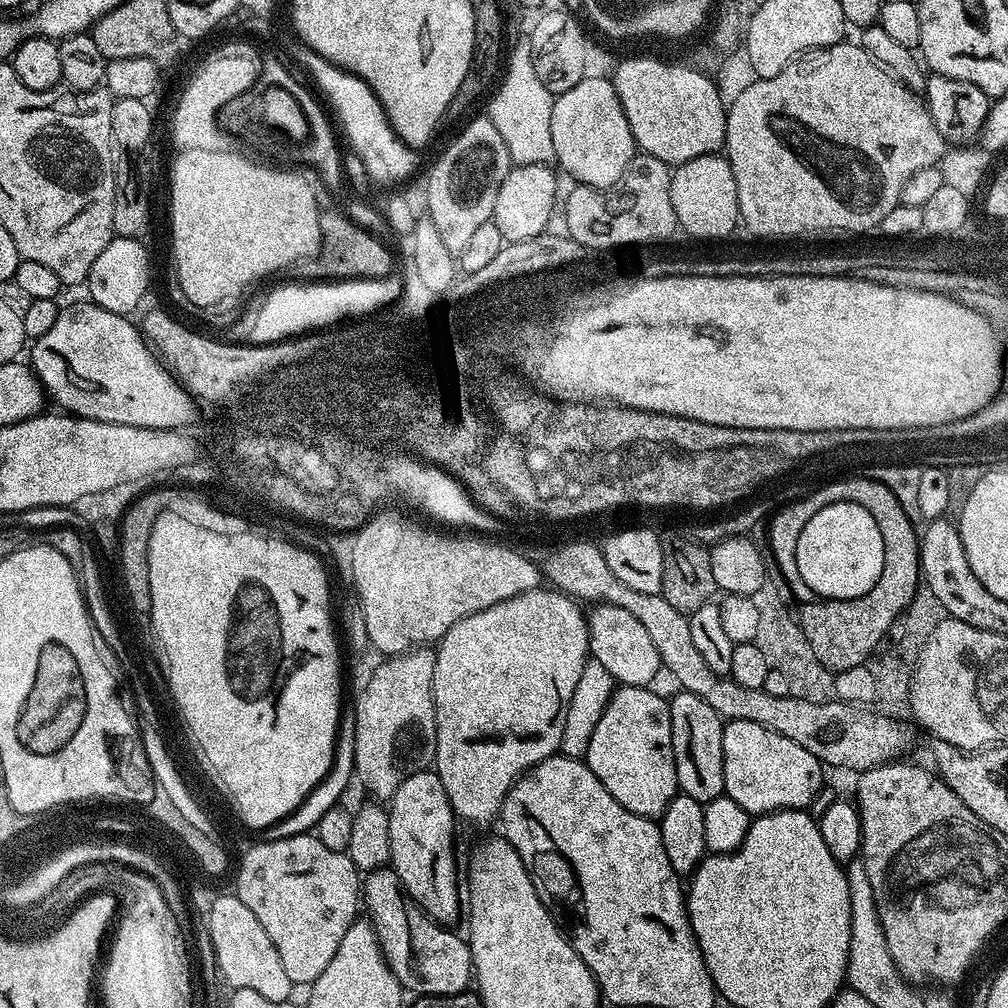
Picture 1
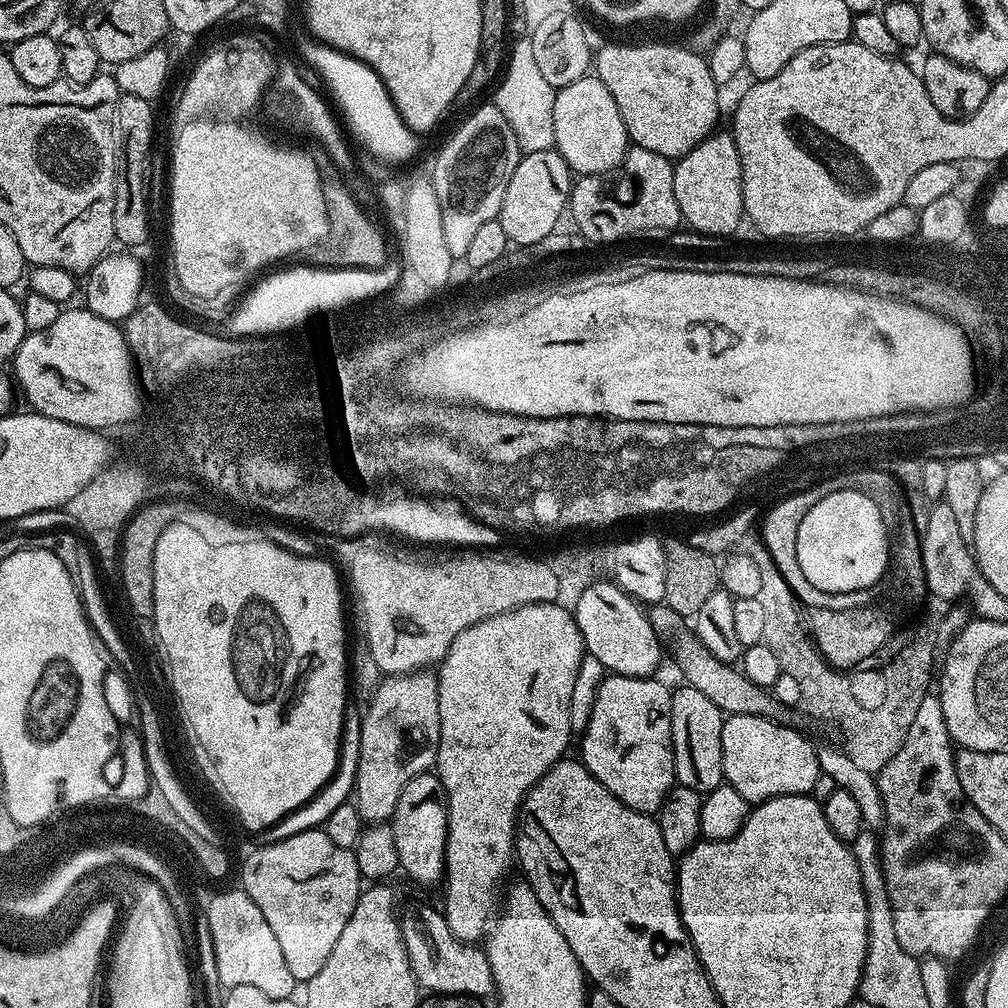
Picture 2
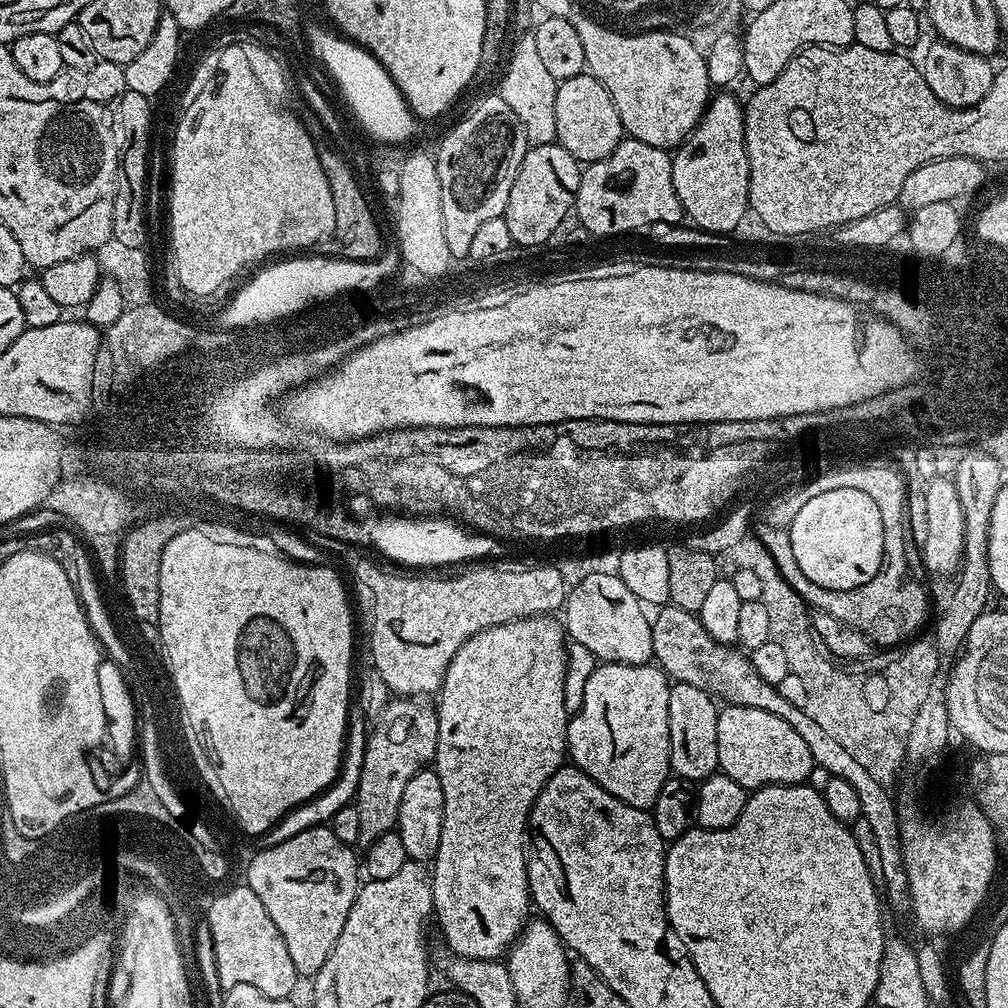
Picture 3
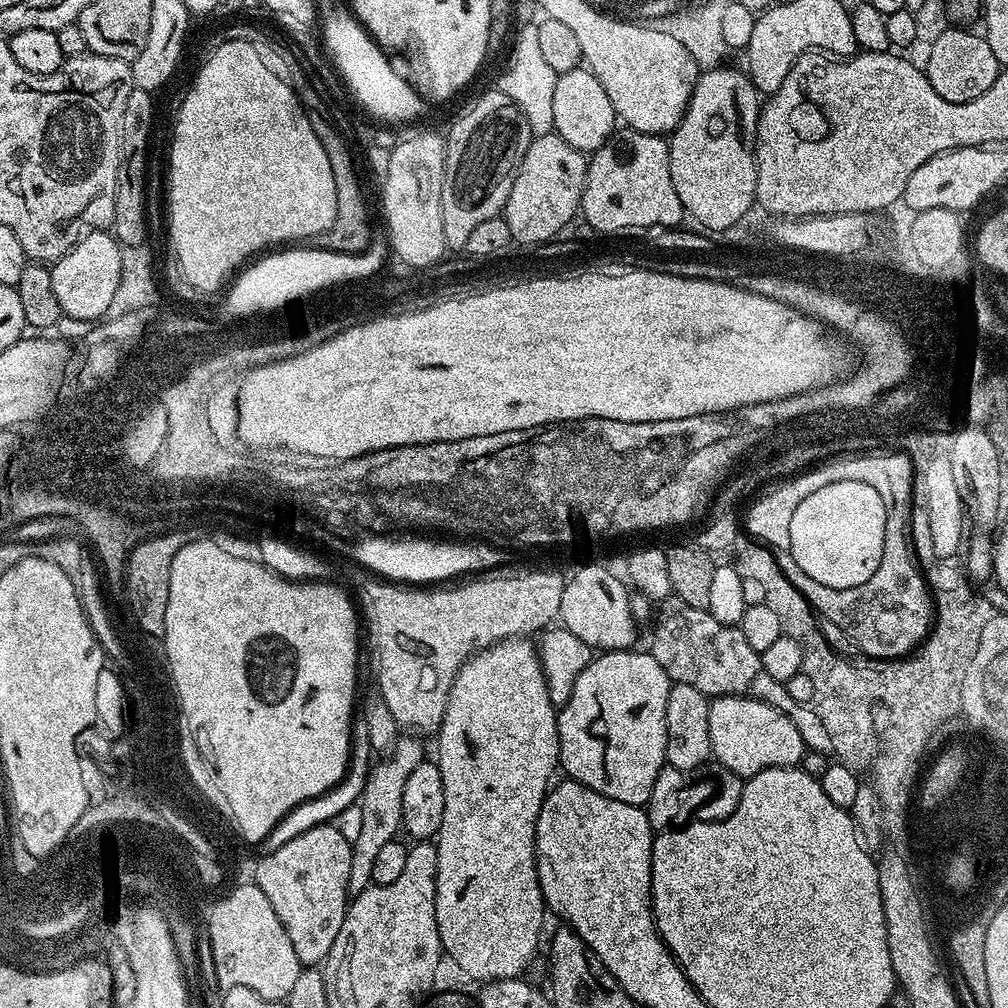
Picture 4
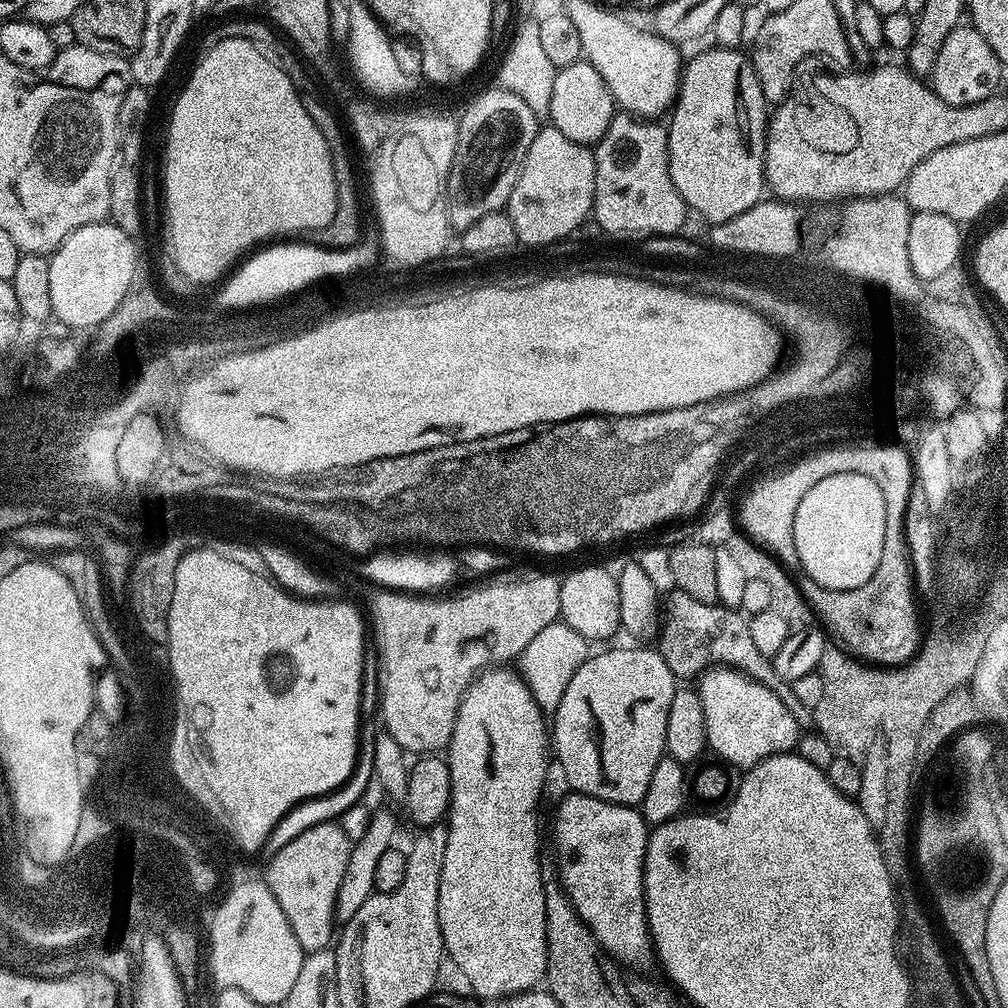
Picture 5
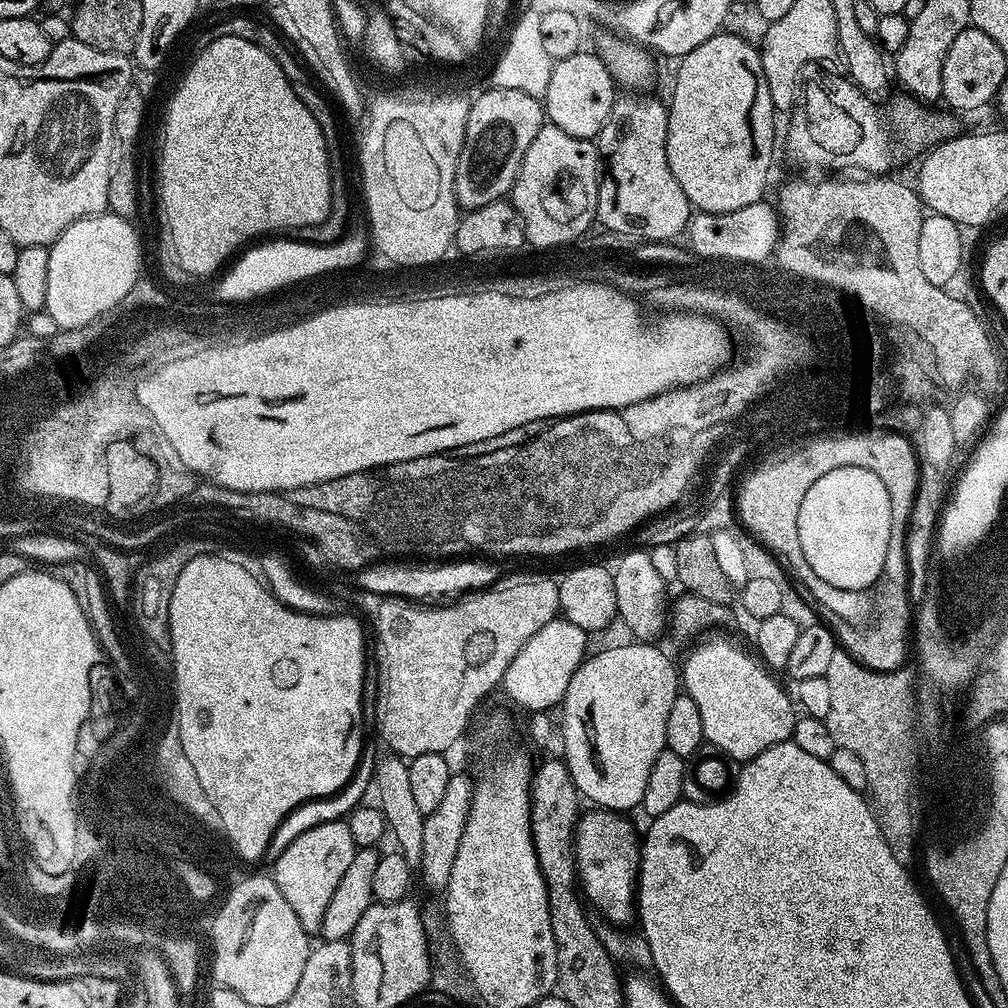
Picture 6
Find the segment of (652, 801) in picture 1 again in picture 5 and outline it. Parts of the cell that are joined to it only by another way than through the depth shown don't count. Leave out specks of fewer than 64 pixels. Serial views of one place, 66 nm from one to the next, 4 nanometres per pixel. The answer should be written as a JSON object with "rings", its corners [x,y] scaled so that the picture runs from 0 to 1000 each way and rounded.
{"rings":[[[627,642],[631,643],[607,643],[604,647],[593,648],[592,651],[591,648],[584,650],[583,655],[577,657],[577,661],[573,661],[569,673],[565,673],[565,681],[562,681],[562,688],[558,688],[558,696],[554,696],[554,700],[547,707],[546,742],[550,747],[551,757],[553,754],[556,757],[557,764],[560,765],[560,774],[564,778],[563,781],[566,785],[576,786],[589,792],[597,792],[601,796],[633,800],[645,780],[645,771],[649,768],[649,760],[653,760],[653,756],[661,748],[659,741],[661,736],[661,712],[665,712],[665,696],[669,696],[669,688],[673,686],[673,675],[667,670],[665,662],[661,661],[661,657],[655,652],[650,642]]]}

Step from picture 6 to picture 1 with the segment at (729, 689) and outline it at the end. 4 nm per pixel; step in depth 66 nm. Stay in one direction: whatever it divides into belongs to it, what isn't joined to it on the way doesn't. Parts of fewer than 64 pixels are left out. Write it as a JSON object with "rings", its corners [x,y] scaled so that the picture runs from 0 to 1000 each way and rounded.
{"rings":[[[721,715],[716,744],[718,789],[744,808],[775,806],[777,802],[801,803],[818,777],[818,763],[804,744],[796,744],[792,736],[760,724],[760,720],[752,720],[752,716]]]}

